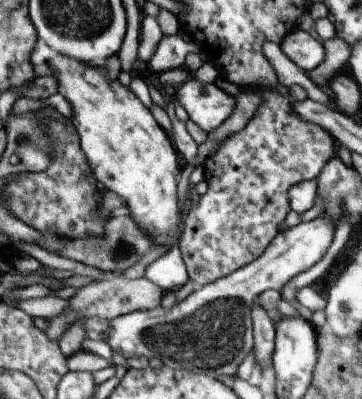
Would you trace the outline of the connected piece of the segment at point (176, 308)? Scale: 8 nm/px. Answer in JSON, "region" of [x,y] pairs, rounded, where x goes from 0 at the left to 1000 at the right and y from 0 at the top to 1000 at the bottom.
{"region":[[[873,544],[856,556],[823,559],[771,576],[707,652],[564,717],[536,719],[522,739],[486,754],[470,772],[459,774],[436,764],[417,774],[373,777],[307,799],[290,857],[307,877],[329,882],[345,900],[365,892],[420,895],[453,902],[453,912],[472,925],[530,930],[583,940],[591,947],[624,942],[624,937],[646,945],[652,922],[699,867],[691,767],[702,747],[735,724],[768,729],[801,697],[867,667],[912,617],[920,581],[914,551],[906,554],[892,544]]]}

